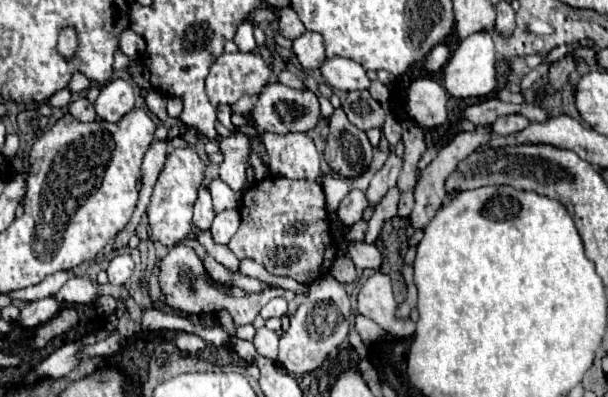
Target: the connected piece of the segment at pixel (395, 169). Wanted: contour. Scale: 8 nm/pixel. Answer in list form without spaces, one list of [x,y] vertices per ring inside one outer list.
[[[392,152],[388,162],[384,164],[384,168],[376,172],[376,176],[372,178],[372,182],[366,190],[366,198],[368,198],[370,208],[374,208],[386,196],[386,192],[396,186],[396,178],[400,174],[400,168],[402,168],[402,158],[394,156],[394,152]]]

